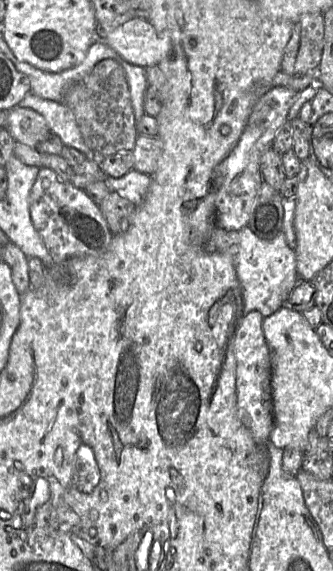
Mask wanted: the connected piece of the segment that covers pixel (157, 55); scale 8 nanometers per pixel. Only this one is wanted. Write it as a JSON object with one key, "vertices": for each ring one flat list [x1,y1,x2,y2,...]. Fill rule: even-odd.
{"vertices":[[133,17,118,26,104,41,124,60,144,68,157,65,172,50,168,37,141,17]]}

